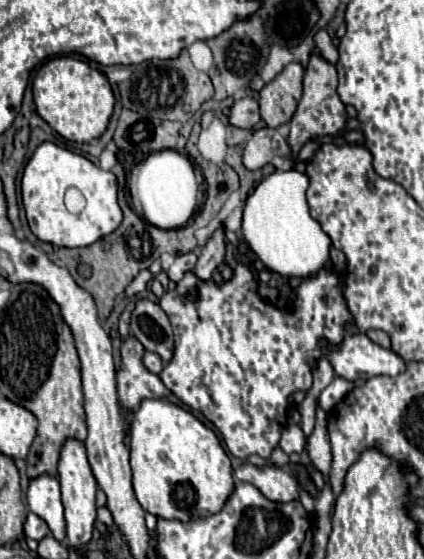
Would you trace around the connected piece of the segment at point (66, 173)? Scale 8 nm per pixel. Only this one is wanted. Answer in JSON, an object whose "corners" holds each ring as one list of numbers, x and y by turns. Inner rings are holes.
{"corners":[[43,142,33,152,21,178,21,198,31,232,53,246,83,248,91,246,99,238,111,234,121,224,121,208,117,204,117,178,111,172,101,170,85,156,69,152,55,146,53,142],[67,188,77,188,87,200,87,206,79,214,71,214,65,208,63,196]]}

